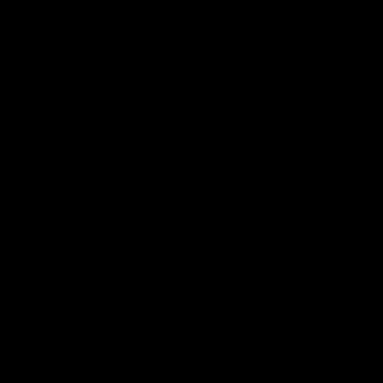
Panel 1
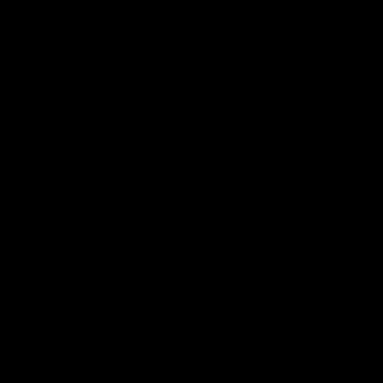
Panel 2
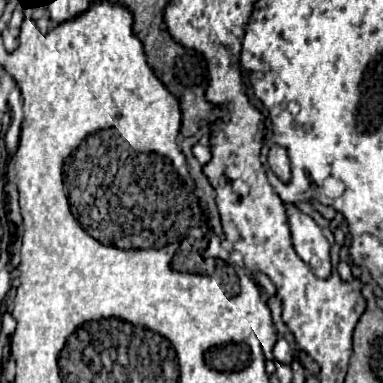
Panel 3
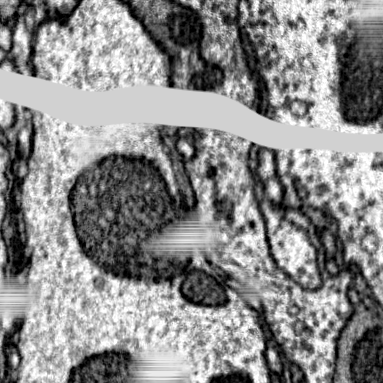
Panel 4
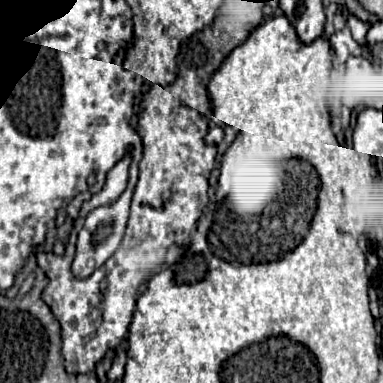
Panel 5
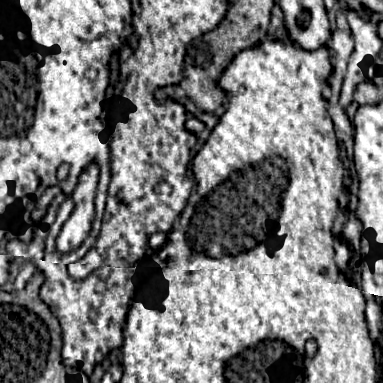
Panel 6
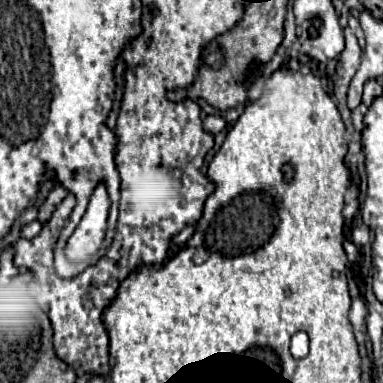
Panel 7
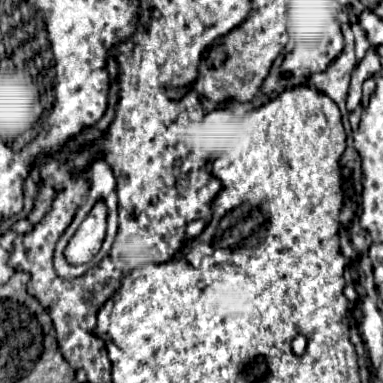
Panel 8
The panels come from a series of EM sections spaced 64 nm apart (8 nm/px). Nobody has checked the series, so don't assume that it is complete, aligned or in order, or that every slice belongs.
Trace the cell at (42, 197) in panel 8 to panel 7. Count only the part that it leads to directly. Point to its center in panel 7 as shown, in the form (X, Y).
(55, 196)

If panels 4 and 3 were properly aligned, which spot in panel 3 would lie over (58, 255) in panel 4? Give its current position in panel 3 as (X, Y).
(53, 226)

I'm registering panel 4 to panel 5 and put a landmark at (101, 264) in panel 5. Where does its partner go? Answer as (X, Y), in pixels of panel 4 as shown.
(292, 281)

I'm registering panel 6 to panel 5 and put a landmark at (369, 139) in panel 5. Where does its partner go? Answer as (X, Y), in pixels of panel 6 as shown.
(372, 140)

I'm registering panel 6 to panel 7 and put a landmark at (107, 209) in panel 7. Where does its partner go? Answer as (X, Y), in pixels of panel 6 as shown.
(95, 206)

